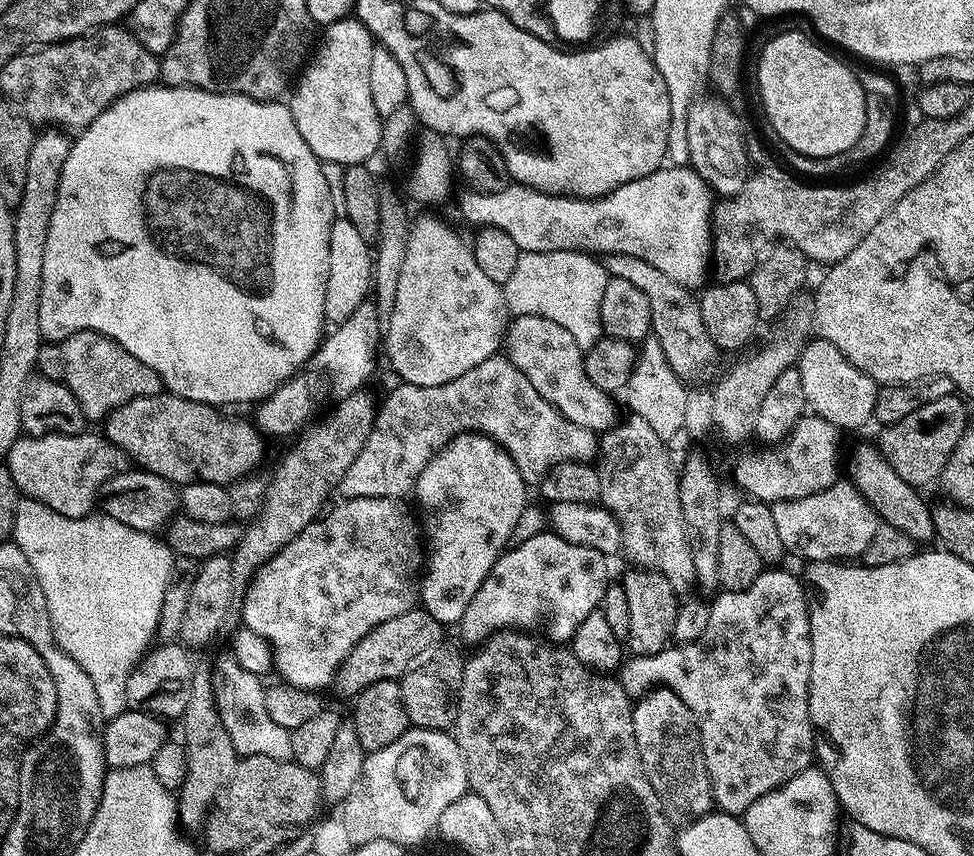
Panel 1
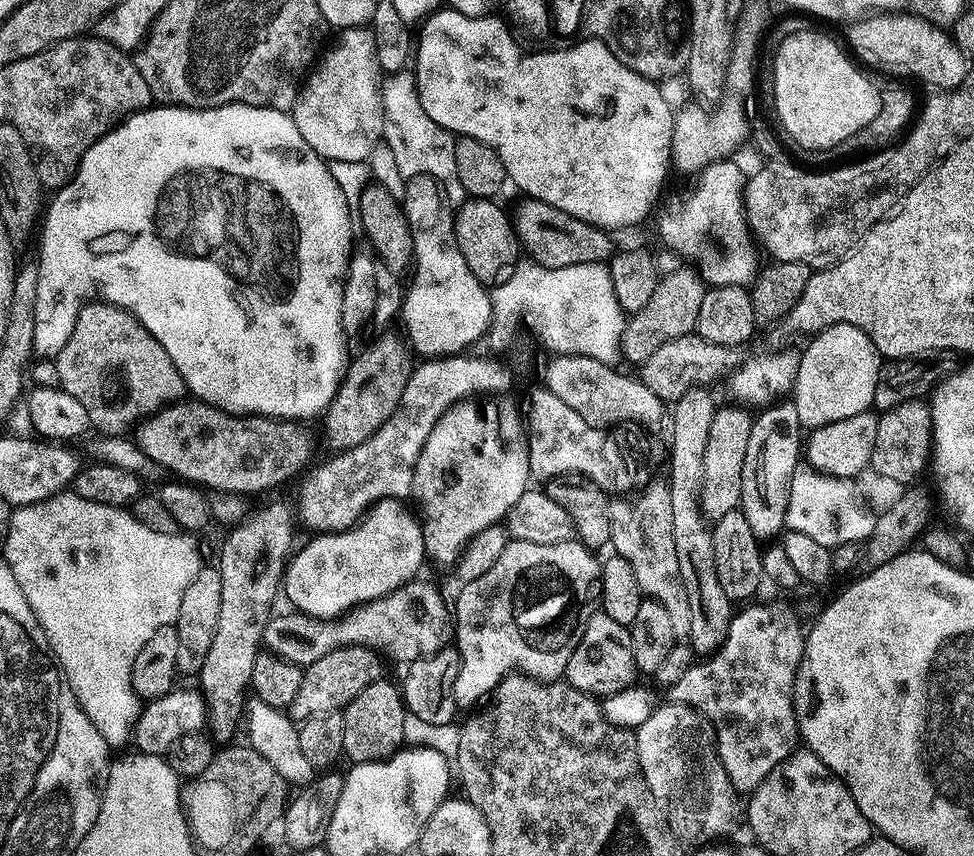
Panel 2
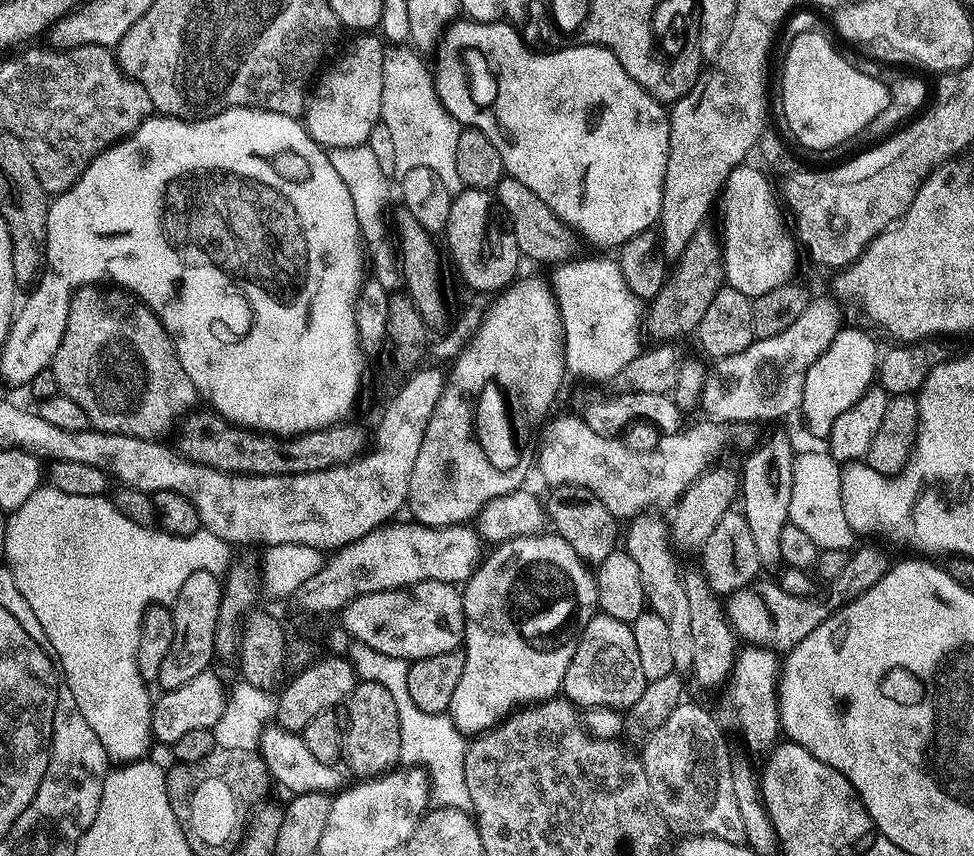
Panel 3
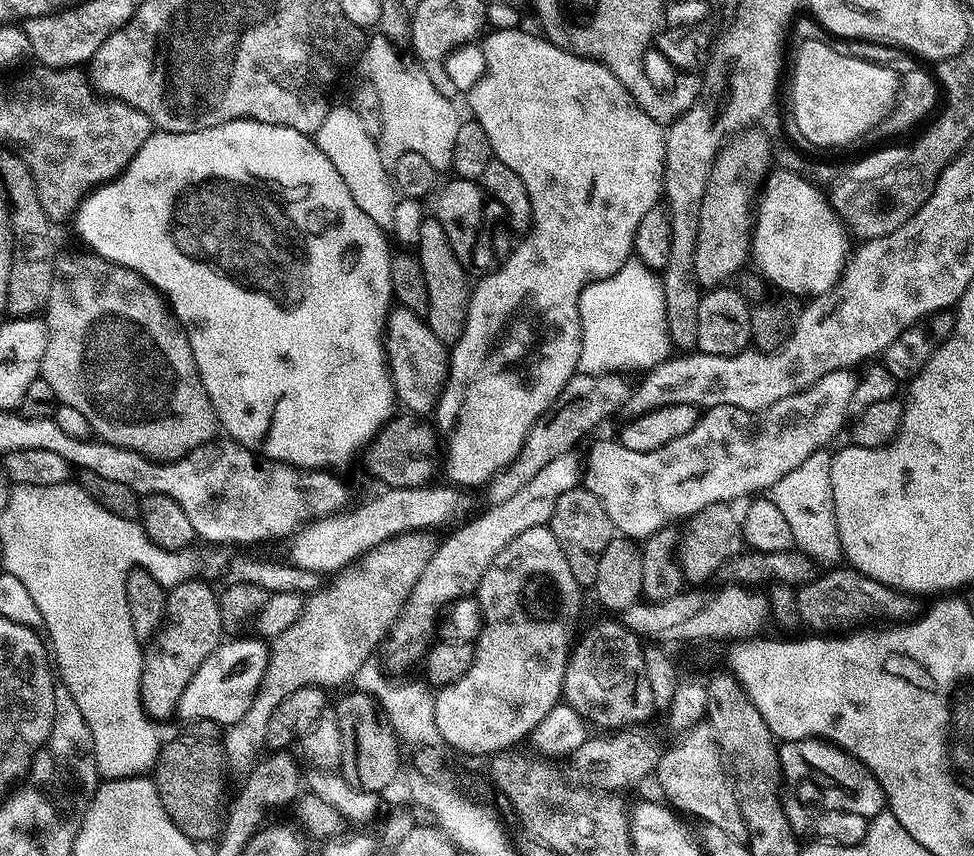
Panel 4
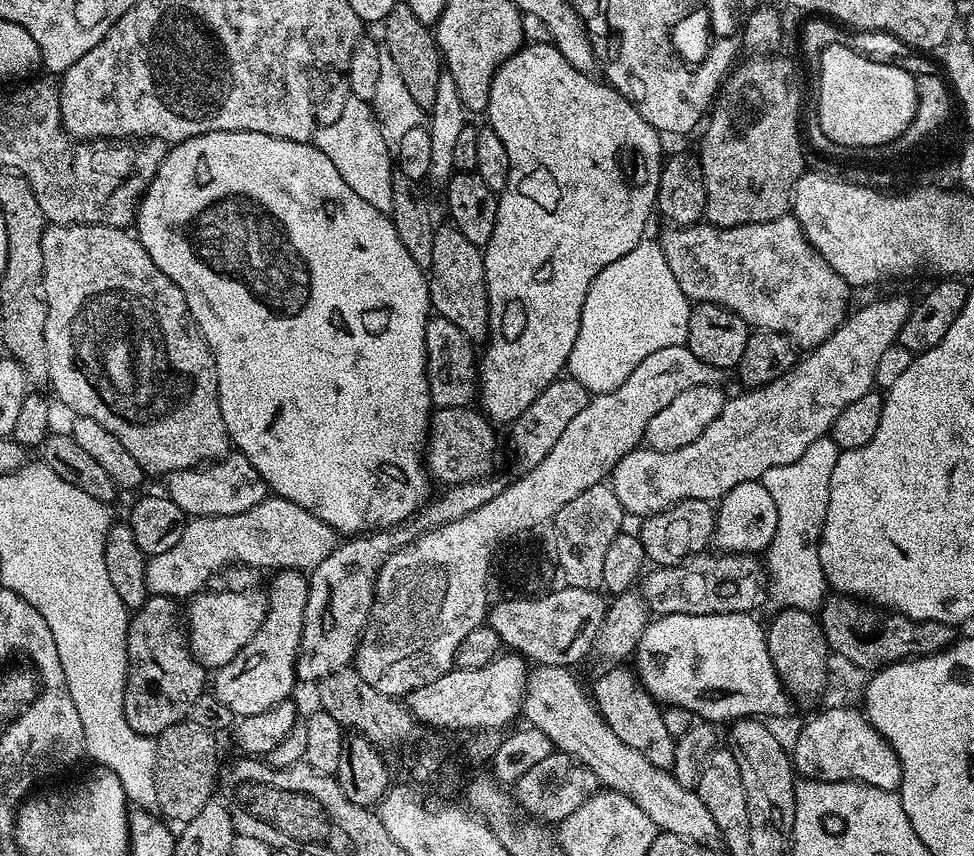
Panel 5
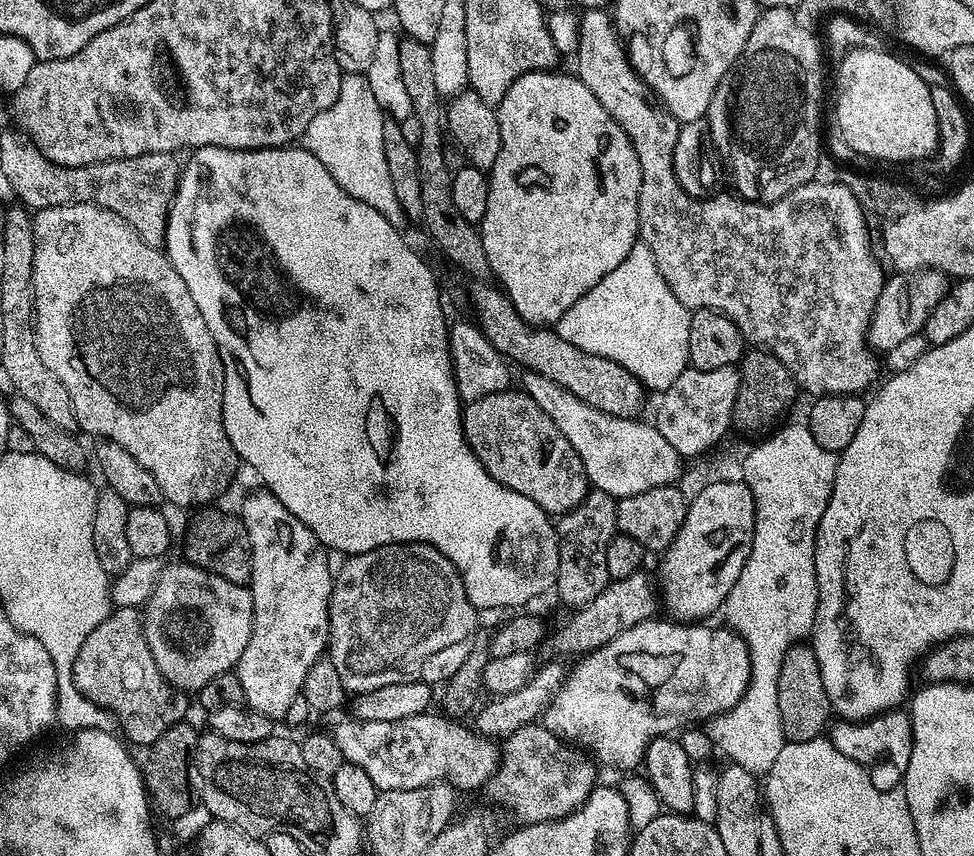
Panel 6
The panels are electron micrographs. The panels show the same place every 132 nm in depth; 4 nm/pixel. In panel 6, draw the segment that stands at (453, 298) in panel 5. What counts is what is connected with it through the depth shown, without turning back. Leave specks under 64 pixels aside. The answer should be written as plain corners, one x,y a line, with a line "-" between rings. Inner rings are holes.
476,282
473,285
473,288
468,292
468,296
472,299
472,312
476,315
474,323
480,329
480,333
513,365
524,363
523,367
527,371
537,372
554,382
558,382
558,386
570,390
570,394
582,398
582,402
586,402
611,416
630,420
641,415
640,411
644,408
646,389
637,376
630,374
630,370
618,366
618,362
614,362
610,358
602,358
598,354
586,354
586,350
578,350
578,346
566,342
566,338
562,338
551,327
528,324
518,314
518,310
514,310
514,306
508,300
508,297
495,283

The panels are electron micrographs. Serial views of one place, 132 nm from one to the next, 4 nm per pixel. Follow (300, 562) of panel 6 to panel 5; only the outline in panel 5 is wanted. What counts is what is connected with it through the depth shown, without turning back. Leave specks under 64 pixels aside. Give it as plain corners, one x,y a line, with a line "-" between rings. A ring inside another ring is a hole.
284,570
272,584
266,595
266,611
260,627
246,646
228,665
215,673
214,695
230,706
233,717
262,714
293,694
296,679
296,659
302,642
302,626
308,601
308,580
299,571
-
264,692
268,692
268,704
264,704

